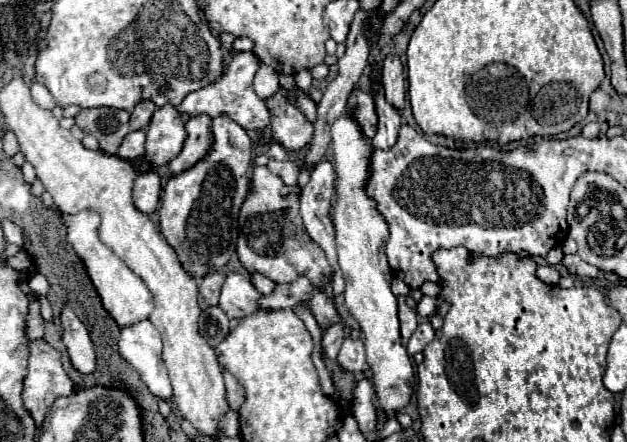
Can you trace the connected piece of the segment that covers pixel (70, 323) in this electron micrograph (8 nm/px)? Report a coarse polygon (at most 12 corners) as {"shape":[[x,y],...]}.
{"shape":[[63,305],[63,343],[83,375],[97,365],[85,325]]}

